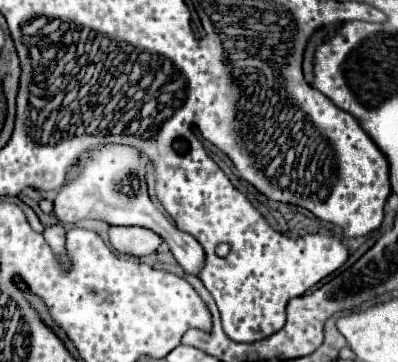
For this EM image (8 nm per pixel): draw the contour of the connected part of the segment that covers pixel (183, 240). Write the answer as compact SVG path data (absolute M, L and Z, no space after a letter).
M105 145L101 149L95 149L93 155L95 157L87 159L87 163L83 165L81 175L77 175L67 185L63 185L63 189L53 201L53 215L57 217L59 225L45 229L43 237L55 249L55 253L65 261L65 251L63 251L65 229L61 223L75 223L81 219L103 219L111 225L139 225L155 231L169 243L171 253L175 255L177 263L185 269L185 273L199 275L199 271L205 265L205 251L193 235L183 233L175 225L171 225L165 219L165 215L151 203L145 181L148 160L143 159L135 149L123 145Z

